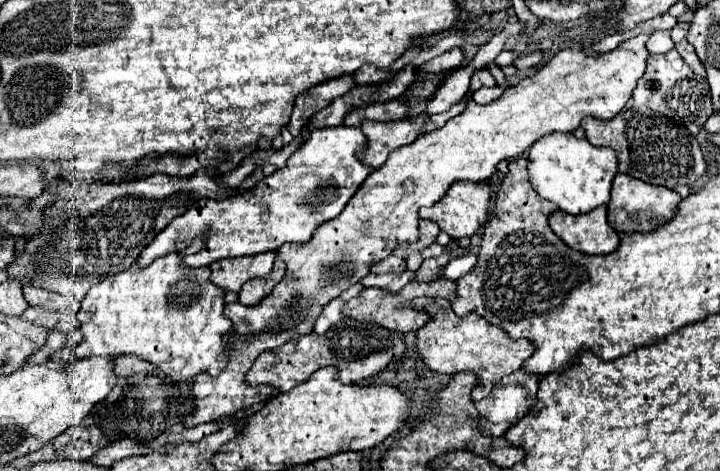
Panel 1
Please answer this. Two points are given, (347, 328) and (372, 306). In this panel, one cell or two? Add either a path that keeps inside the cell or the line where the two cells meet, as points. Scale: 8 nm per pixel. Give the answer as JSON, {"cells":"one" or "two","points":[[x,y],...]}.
{"cells":"two","points":[[346,317],[357,319],[359,322],[378,324],[379,326],[387,328],[387,330],[396,330],[399,331],[401,334],[404,334]]}

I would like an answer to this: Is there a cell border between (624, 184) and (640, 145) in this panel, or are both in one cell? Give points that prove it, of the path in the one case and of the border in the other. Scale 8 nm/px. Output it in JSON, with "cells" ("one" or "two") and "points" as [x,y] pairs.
{"cells":"two","points":[[619,172],[625,173],[626,175],[631,175],[632,177],[641,179],[642,181],[654,185],[661,185],[668,187],[668,189],[674,189]]}

